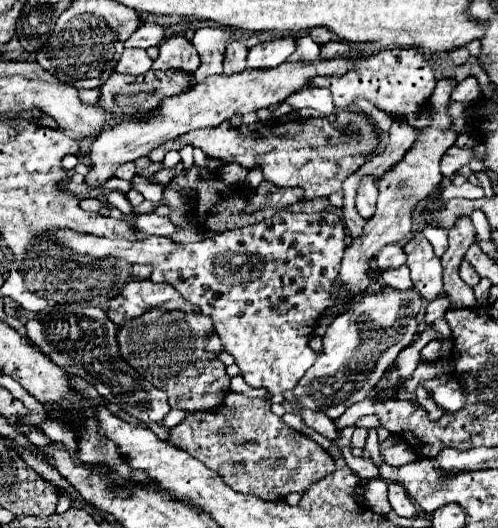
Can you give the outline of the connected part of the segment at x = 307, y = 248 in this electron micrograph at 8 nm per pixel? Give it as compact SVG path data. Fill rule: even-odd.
M279 210L265 222L227 230L193 244L175 244L171 238L163 236L149 236L145 240L129 242L69 230L57 232L59 242L79 254L91 254L93 258L113 256L117 260L129 260L131 264L151 264L155 268L151 274L153 282L173 284L173 288L177 288L185 300L195 304L205 316L213 318L213 326L223 350L235 358L245 382L253 388L265 388L271 394L293 390L315 362L317 354L309 348L309 338L323 312L335 300L331 290L345 250L343 236L345 224L337 212L297 214L287 210Z

